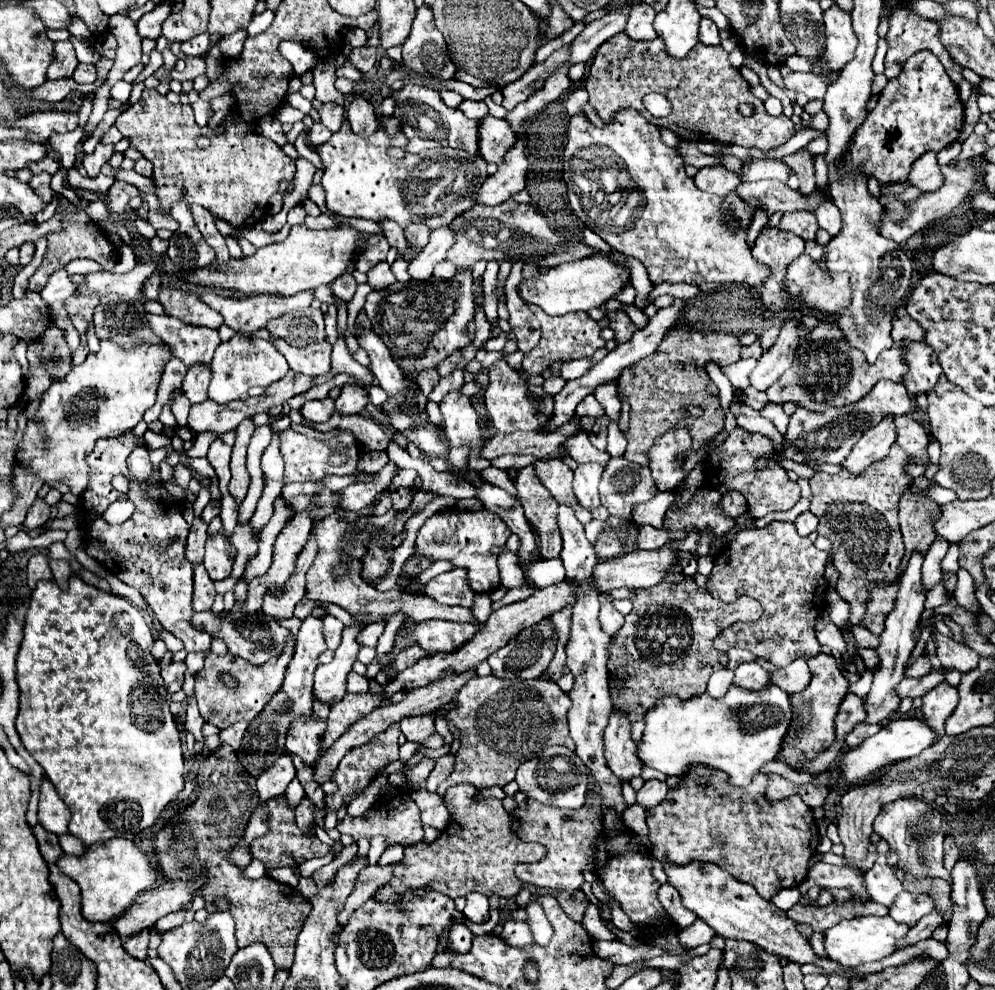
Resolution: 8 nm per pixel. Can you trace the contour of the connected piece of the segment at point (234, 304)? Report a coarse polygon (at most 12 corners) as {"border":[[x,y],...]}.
{"border":[[312,292],[280,296],[198,296],[244,334],[308,308]]}

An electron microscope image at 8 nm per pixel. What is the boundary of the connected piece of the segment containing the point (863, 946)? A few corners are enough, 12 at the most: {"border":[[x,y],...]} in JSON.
{"border":[[890,916],[826,930],[826,956],[846,968],[890,956],[908,932]]}

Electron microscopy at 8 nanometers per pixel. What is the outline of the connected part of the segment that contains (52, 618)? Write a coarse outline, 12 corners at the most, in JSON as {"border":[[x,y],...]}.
{"border":[[28,602],[16,730],[92,842],[184,790],[148,612]]}

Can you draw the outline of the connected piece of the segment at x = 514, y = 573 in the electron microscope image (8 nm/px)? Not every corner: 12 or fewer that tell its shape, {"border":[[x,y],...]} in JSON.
{"border":[[510,550],[498,556],[504,588],[524,584],[524,574]]}

